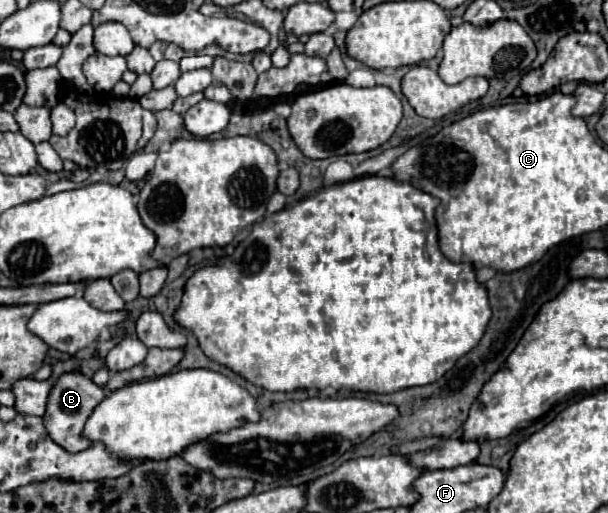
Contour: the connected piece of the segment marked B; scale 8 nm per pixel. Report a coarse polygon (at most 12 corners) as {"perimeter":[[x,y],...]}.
{"perimeter":[[81,372],[51,388],[43,424],[69,452],[91,446],[81,430],[105,398]]}

